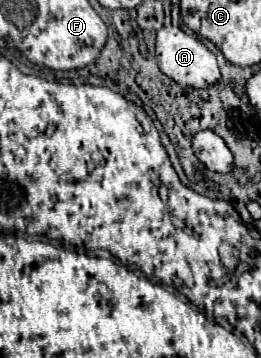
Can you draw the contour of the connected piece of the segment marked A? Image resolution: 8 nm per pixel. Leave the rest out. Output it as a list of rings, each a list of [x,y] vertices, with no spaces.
[[[162,26],[156,36],[156,60],[160,70],[180,86],[208,88],[220,80],[216,56],[196,38],[182,32],[178,26]]]

